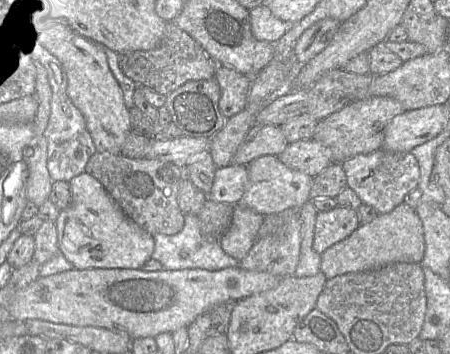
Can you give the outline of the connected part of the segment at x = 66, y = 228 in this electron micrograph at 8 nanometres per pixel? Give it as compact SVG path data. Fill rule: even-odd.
M83 172L69 181L70 204L54 221L59 251L75 269L141 269L154 250L153 236L125 215L103 185Z

